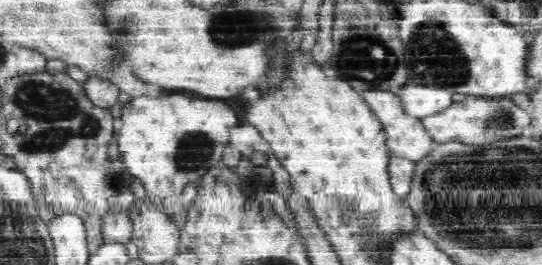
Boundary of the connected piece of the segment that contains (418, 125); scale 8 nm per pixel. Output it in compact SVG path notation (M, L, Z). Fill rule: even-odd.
M372 90L372 92L363 92L362 96L368 101L373 111L377 113L377 117L384 124L385 132L388 133L388 143L390 146L390 153L395 156L410 159L412 161L422 161L426 156L429 156L437 147L437 142L429 133L429 129L425 127L422 118L410 116L405 111L402 104L401 96L398 92L390 90Z

